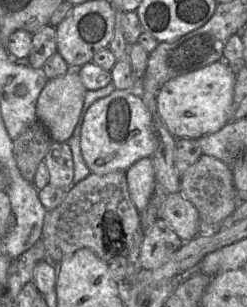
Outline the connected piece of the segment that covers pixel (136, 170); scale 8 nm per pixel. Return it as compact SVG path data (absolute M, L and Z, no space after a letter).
M151 157L136 161L125 174L131 200L141 213L146 209L156 183Z

